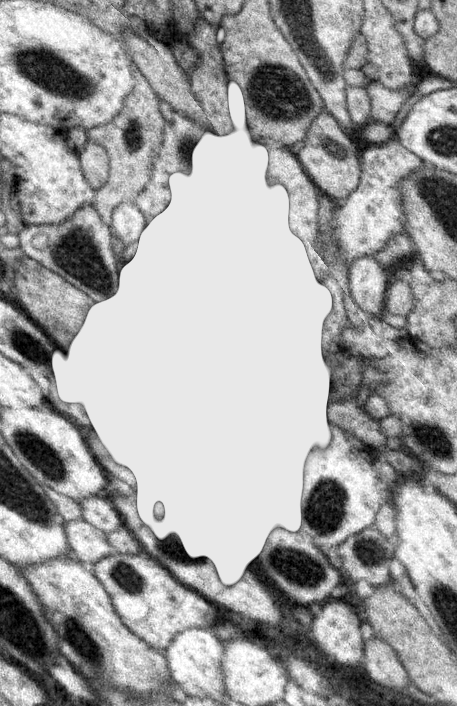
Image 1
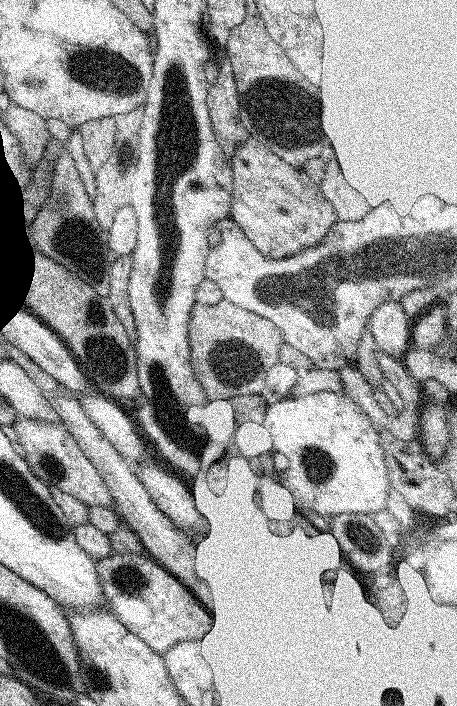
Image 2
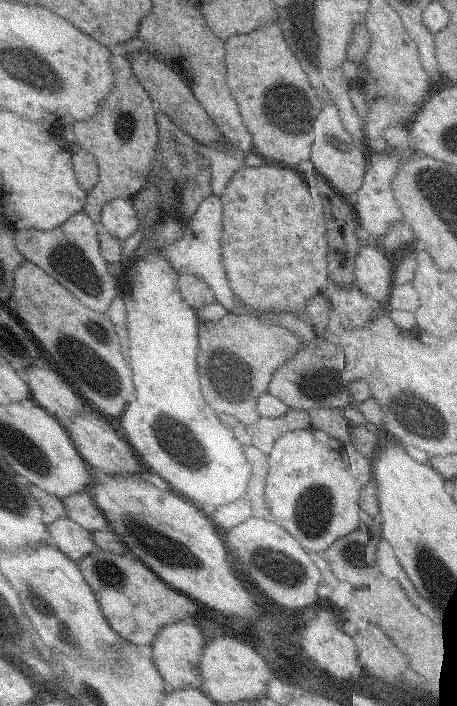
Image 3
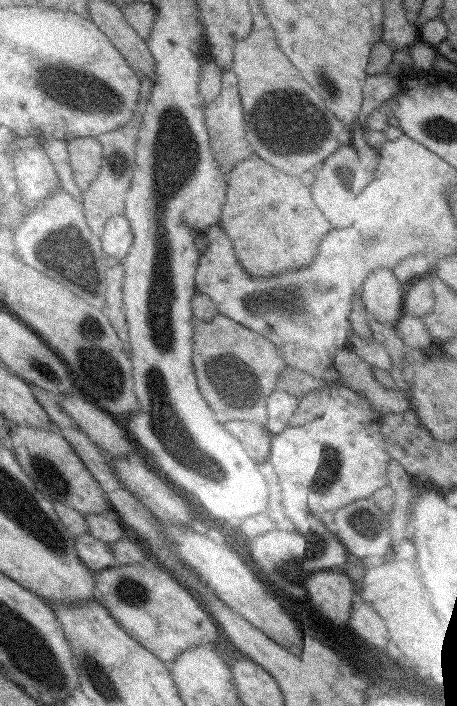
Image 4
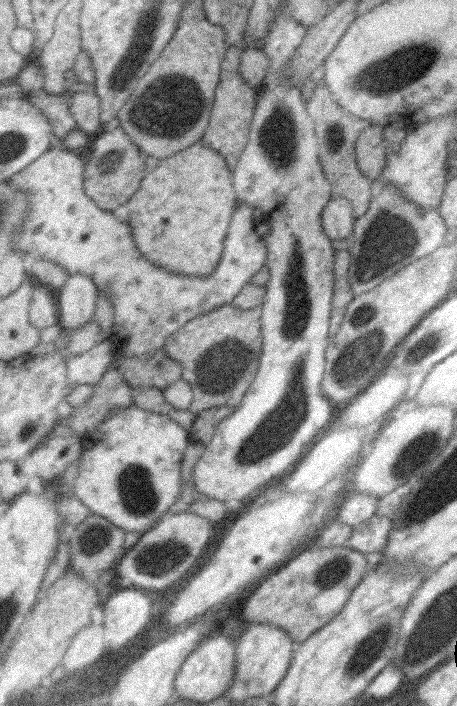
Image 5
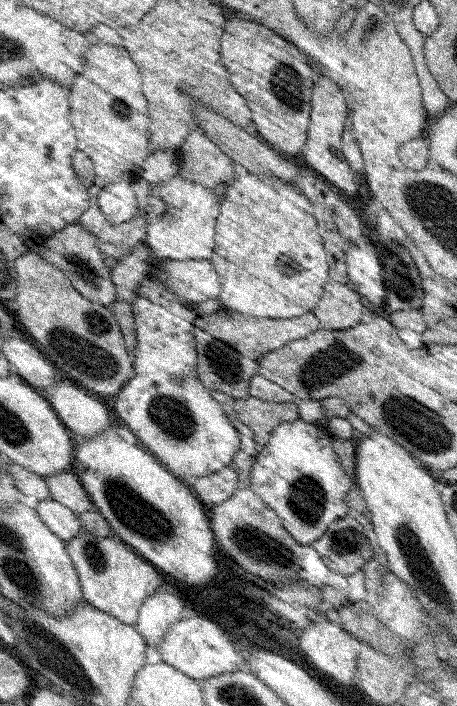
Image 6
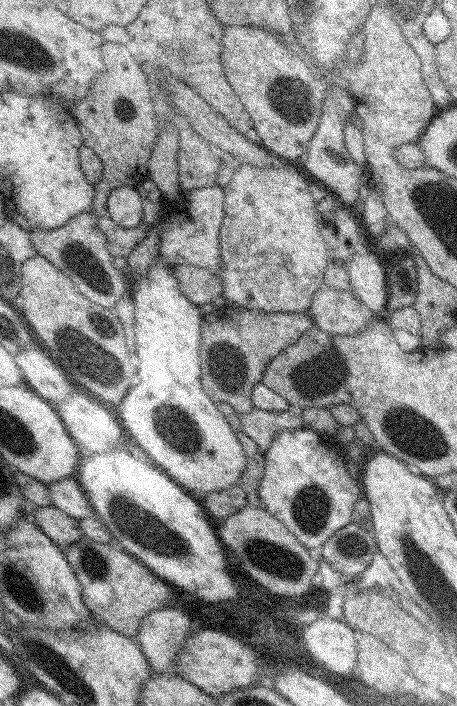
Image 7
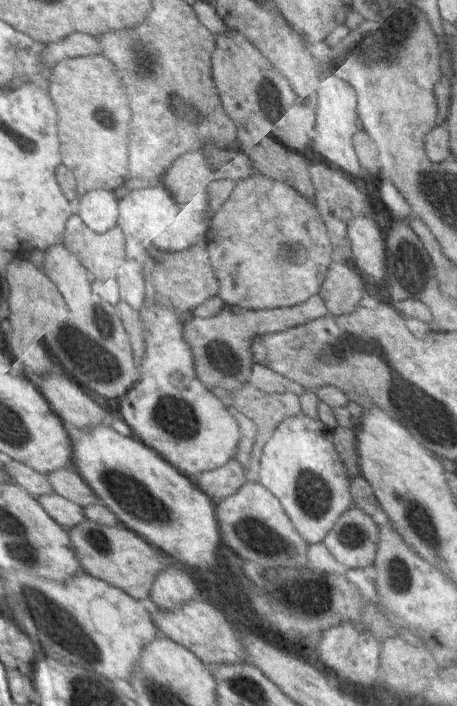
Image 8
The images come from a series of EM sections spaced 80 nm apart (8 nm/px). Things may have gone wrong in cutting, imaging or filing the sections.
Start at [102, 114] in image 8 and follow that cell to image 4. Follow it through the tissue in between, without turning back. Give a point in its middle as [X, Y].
[105, 199]

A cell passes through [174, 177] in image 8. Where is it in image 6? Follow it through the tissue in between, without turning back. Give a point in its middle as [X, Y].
[203, 163]

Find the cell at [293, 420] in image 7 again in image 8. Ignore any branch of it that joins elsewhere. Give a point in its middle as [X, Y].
[267, 411]

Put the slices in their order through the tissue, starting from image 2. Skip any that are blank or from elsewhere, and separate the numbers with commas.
2, 4, 5, 1, 3, 7, 6, 8

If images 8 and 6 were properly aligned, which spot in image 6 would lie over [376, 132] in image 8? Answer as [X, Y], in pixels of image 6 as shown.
[361, 140]

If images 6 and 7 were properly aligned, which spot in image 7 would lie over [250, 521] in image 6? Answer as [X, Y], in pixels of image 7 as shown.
[253, 534]

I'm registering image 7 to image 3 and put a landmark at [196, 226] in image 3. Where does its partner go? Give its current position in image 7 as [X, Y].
[202, 218]

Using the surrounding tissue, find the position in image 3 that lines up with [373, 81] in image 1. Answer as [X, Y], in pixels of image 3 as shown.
[382, 80]

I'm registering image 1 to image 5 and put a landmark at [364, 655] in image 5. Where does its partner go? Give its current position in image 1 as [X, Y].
[101, 665]

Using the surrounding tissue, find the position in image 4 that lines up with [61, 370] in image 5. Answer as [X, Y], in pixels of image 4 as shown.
[396, 356]

